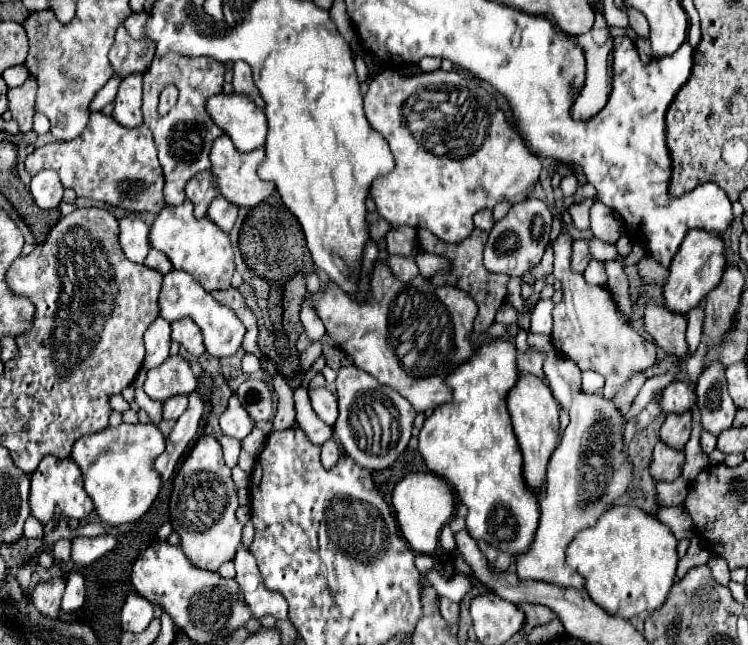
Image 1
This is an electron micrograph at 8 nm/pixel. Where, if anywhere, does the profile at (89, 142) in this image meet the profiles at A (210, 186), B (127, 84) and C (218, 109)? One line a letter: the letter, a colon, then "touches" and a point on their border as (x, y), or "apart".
A: apart
B: touches (122, 124)
C: apart

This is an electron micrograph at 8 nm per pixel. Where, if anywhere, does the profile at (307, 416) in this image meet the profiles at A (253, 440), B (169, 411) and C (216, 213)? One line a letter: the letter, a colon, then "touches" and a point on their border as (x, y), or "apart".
A: apart
B: apart
C: apart

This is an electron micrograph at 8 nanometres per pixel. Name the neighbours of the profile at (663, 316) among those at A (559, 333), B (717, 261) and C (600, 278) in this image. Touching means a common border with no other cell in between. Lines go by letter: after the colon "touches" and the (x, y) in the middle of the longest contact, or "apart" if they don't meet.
A: touches (654, 343)
B: touches (673, 310)
C: apart

